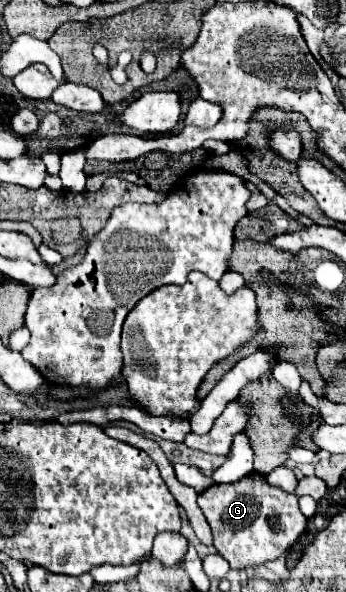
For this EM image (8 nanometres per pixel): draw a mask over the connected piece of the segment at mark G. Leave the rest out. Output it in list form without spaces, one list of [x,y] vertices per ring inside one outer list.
[[[257,472],[231,484],[213,484],[199,494],[199,508],[213,530],[213,546],[231,568],[259,566],[277,560],[307,528],[307,518],[299,510],[297,496],[271,486],[265,476]]]

